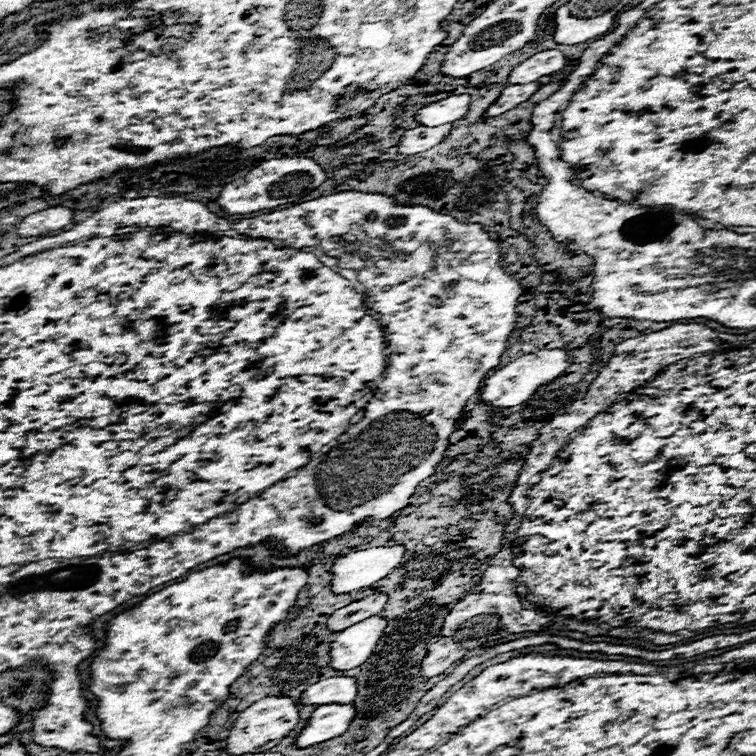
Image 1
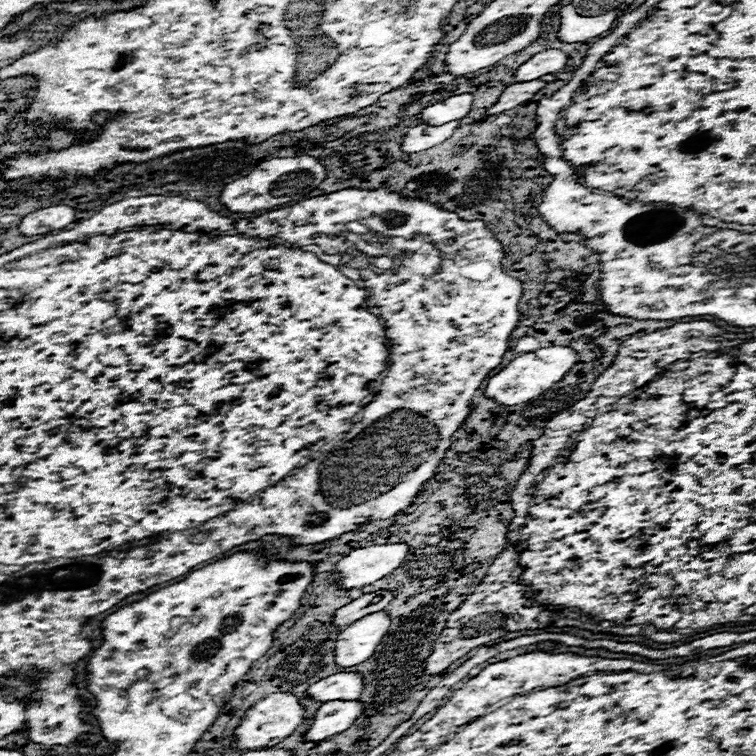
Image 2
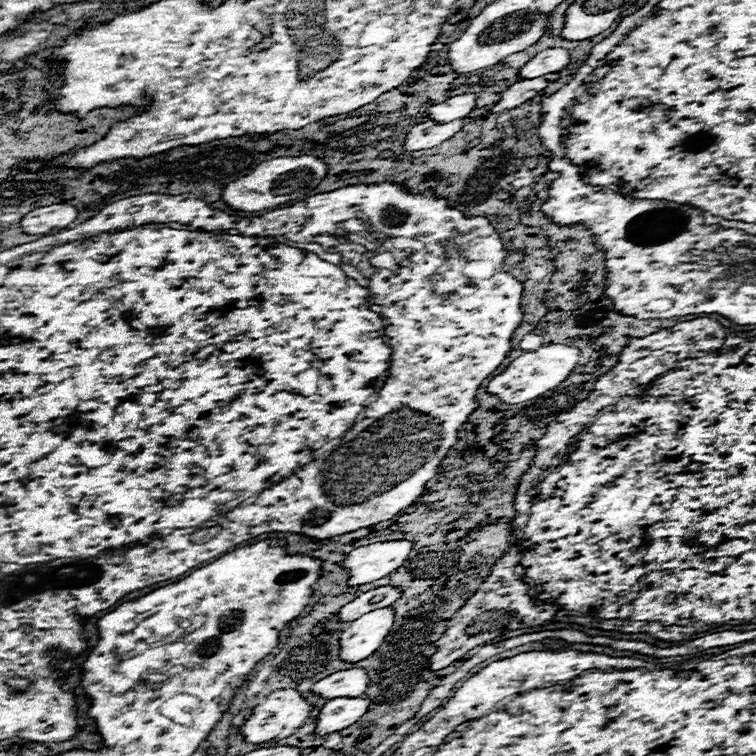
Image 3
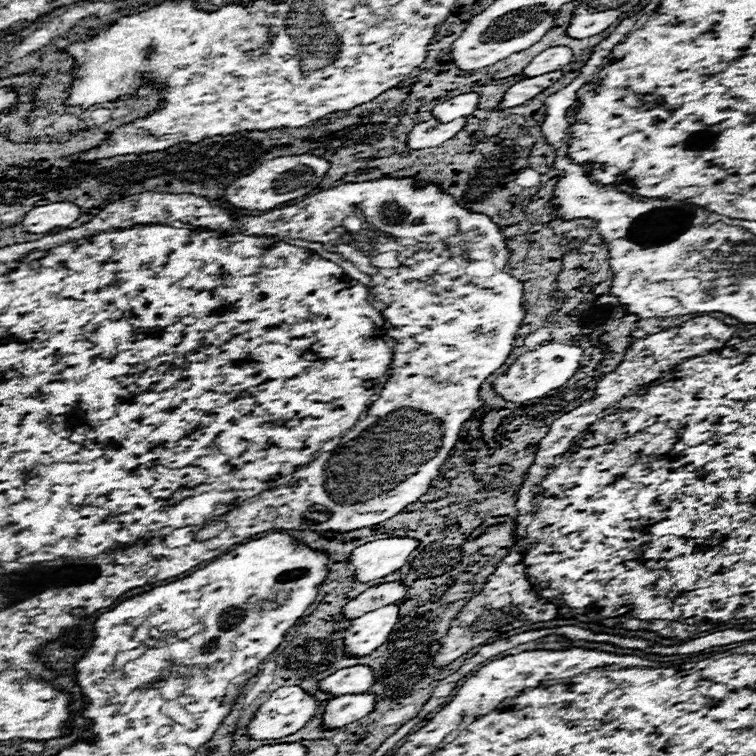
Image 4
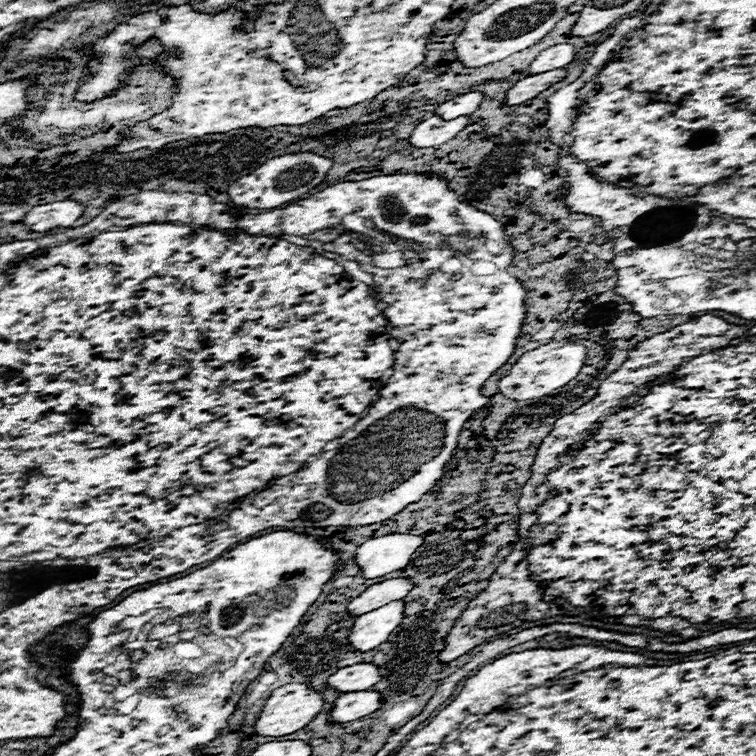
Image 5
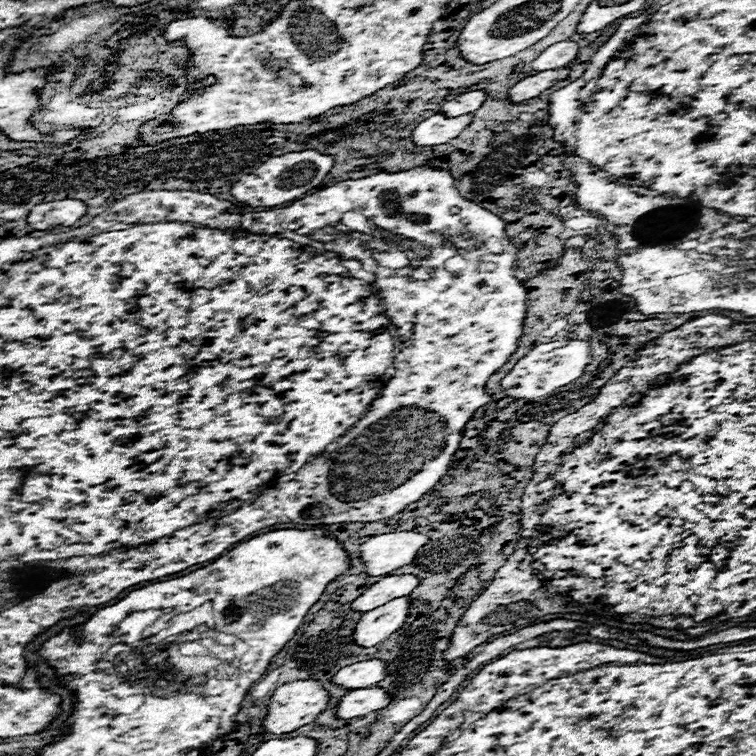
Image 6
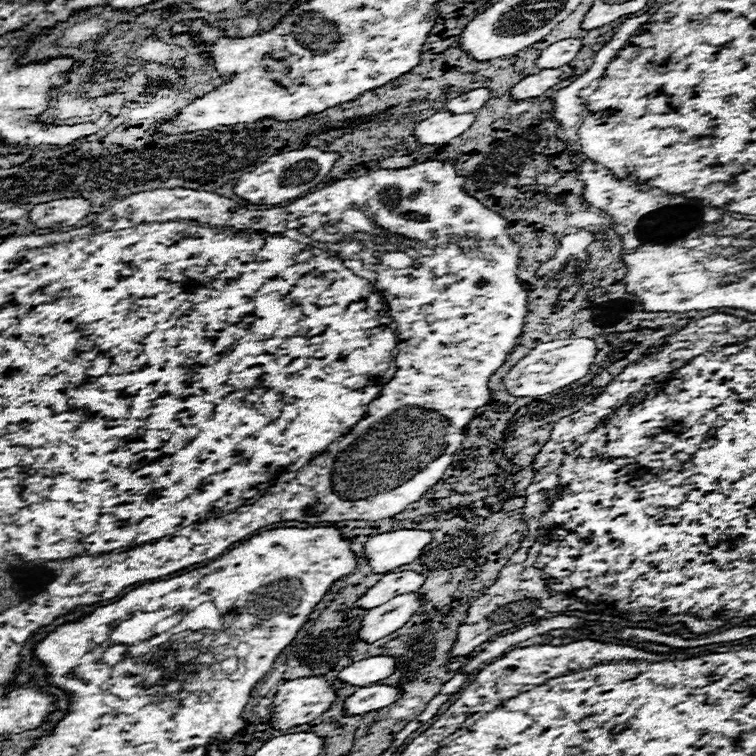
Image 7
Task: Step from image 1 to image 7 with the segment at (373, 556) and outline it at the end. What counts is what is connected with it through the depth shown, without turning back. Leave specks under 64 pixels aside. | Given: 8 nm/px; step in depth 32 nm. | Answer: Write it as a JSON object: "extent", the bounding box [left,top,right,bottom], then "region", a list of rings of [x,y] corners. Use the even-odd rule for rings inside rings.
{"extent":[362,530,432,574],"region":[[[394,530],[372,536],[362,546],[362,550],[374,574],[388,574],[398,566],[414,562],[430,540],[432,540],[430,532]]]}

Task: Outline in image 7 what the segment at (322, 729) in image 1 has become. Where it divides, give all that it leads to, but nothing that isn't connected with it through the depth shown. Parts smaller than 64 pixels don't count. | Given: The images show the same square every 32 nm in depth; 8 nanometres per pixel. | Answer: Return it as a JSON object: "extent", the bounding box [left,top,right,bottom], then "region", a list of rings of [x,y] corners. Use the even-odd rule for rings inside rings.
{"extent":[344,686,400,716],"region":[[[366,686],[358,688],[352,696],[344,700],[344,714],[346,716],[356,716],[356,714],[366,714],[372,710],[380,710],[390,706],[396,698],[400,696],[396,686]]]}

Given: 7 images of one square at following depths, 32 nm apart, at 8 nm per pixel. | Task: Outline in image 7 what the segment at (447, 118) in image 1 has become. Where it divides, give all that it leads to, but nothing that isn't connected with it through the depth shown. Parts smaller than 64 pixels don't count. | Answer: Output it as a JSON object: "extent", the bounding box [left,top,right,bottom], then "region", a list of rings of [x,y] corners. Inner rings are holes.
{"extent":[446,88,490,114],"region":[[[478,88],[478,90],[470,90],[450,102],[446,102],[446,110],[452,114],[464,114],[464,112],[476,112],[480,110],[486,100],[490,100],[490,90],[488,88]]]}

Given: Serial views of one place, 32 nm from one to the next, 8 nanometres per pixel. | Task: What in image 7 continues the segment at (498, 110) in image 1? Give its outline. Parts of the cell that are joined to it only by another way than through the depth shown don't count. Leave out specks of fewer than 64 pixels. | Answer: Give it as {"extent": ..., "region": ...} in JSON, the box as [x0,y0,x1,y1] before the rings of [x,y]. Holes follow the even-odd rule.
{"extent":[510,66,574,100],"region":[[[570,66],[540,70],[538,74],[532,74],[532,76],[522,78],[522,80],[510,90],[510,96],[512,96],[514,100],[526,100],[526,98],[542,96],[548,88],[552,88],[552,86],[558,84],[560,80],[566,80],[568,76],[572,76],[572,72],[574,72],[574,70],[572,70]]]}

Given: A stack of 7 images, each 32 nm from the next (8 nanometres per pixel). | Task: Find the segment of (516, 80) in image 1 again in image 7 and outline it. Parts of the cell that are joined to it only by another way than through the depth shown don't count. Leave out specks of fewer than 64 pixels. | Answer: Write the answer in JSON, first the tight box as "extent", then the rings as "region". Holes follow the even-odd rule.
{"extent":[536,38,580,68],"region":[[[574,38],[560,40],[548,46],[540,54],[540,58],[536,60],[536,66],[538,68],[560,68],[564,64],[570,64],[578,52],[580,52],[580,40],[574,40]]]}

